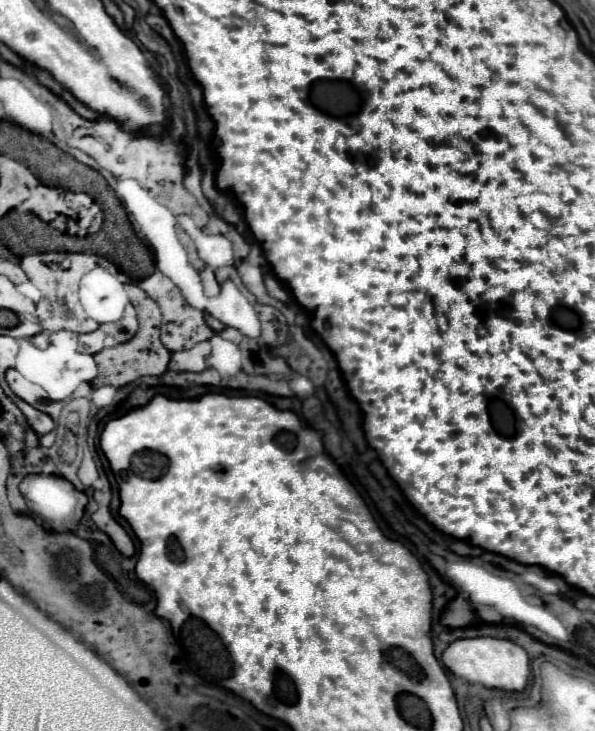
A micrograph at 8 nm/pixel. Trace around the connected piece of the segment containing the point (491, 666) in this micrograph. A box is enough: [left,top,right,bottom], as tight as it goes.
[441,637,529,691]

